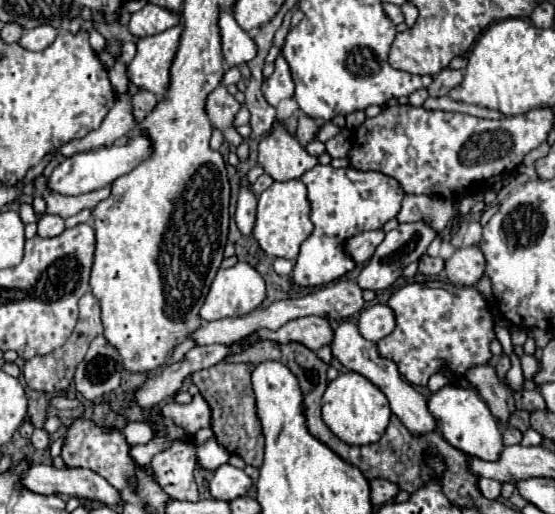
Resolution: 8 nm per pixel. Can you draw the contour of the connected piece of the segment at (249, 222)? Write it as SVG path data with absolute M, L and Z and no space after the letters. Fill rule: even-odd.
M241 187L239 191L239 201L237 201L237 211L235 211L235 223L243 235L251 235L253 225L255 225L255 203L257 197L251 195L249 187Z

